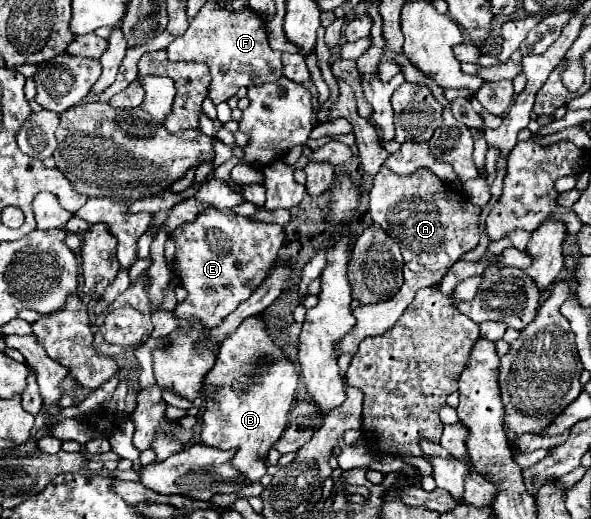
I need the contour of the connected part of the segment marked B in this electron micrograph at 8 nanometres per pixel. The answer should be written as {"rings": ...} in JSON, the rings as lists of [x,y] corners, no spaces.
{"rings":[[[253,315],[233,331],[233,335],[227,335],[219,343],[219,353],[217,353],[217,363],[215,367],[205,375],[203,383],[203,397],[207,401],[207,407],[203,411],[203,431],[201,431],[201,443],[203,445],[213,445],[221,449],[233,449],[239,447],[239,451],[233,457],[233,465],[247,475],[253,483],[259,481],[267,473],[265,457],[269,449],[277,443],[281,433],[287,427],[287,417],[289,409],[293,403],[293,395],[297,391],[299,383],[299,369],[285,359],[283,351],[275,345],[271,335],[267,333],[267,325],[263,315]]]}

